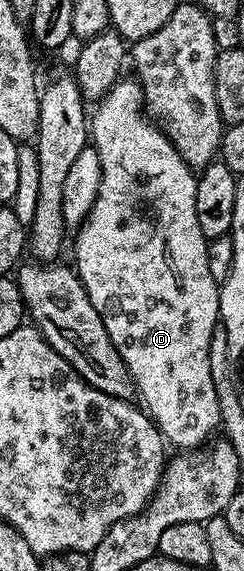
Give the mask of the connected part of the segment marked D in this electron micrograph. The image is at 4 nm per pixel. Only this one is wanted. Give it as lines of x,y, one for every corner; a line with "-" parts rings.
119,79
97,102
94,109
88,120
88,132
92,137
92,147
100,158
100,186
99,193
96,194
95,204
76,232
78,235
74,240
74,260
78,263
76,273
82,281
88,298
91,299
92,305
95,306
97,314
100,314
100,318
103,319
108,337
111,338
112,344
119,351
120,358
124,360
124,364
127,366
137,388
137,395
140,400
143,400
141,403
144,405
145,411
154,421
158,431
162,433
165,443
170,446
175,444
178,447
175,449
178,450
198,450
215,435
213,432
217,433
220,428
220,406
216,398
216,386
212,386
212,370
208,366
208,350
212,342
212,330
220,323
220,309
218,307
220,284
212,278
208,266
208,237
203,234
200,218
196,214
198,176
195,169
190,168
177,152
176,146
166,136
166,133
144,111
142,88
137,79

